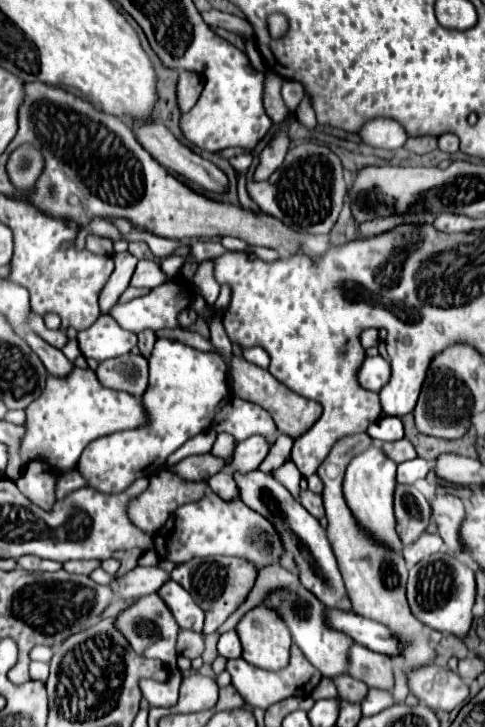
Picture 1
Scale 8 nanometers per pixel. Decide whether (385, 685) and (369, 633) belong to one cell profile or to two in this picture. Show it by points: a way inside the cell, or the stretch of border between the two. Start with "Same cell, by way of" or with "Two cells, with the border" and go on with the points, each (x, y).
Two cells, with the border (353, 642), (393, 658)

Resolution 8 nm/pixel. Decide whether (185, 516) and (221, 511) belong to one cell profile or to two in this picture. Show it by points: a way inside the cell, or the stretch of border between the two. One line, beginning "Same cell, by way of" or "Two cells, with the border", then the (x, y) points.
Same cell, by way of (193, 514)

